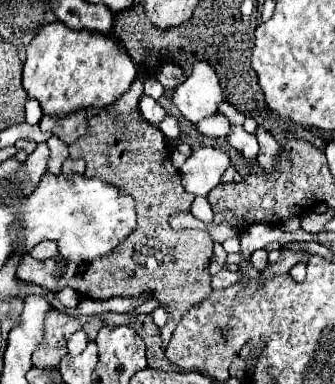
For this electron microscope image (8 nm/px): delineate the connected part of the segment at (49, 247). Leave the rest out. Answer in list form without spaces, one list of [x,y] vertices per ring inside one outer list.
[[[42,240],[40,244],[36,244],[36,246],[30,250],[30,254],[32,254],[32,258],[36,258],[36,260],[48,260],[48,258],[56,258],[60,252],[58,252],[56,242]]]

